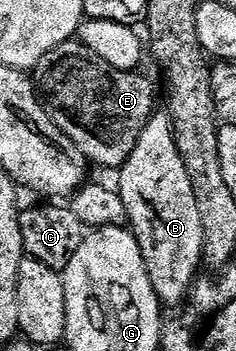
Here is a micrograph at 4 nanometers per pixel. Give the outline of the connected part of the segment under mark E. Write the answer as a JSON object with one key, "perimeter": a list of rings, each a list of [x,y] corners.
{"perimeter":[[[79,40],[58,44],[34,67],[34,85],[50,120],[83,152],[93,167],[119,168],[134,152],[142,128],[158,106],[158,94],[140,72],[119,70],[94,56]]]}

